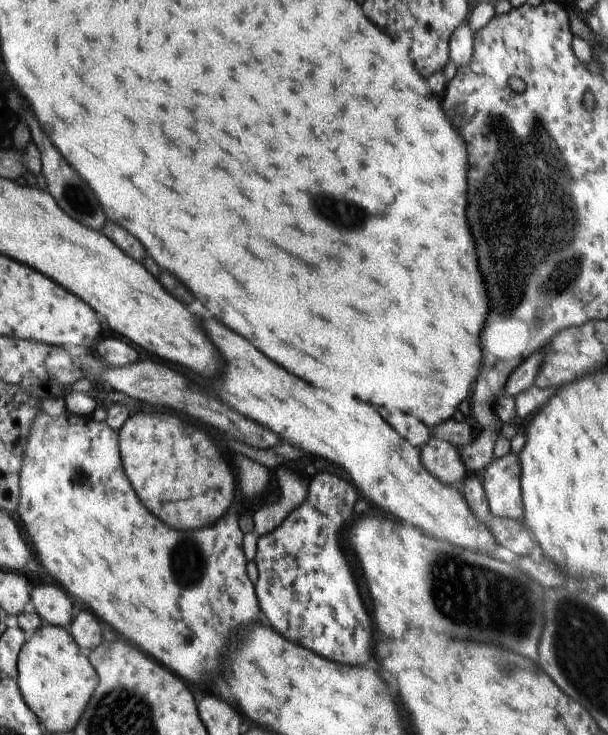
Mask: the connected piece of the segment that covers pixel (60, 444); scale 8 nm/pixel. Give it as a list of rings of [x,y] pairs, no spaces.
[[[40,410],[34,426],[31,427],[26,451],[24,452],[23,466],[20,467],[20,498],[18,516],[22,524],[25,524],[28,538],[32,538],[32,548],[36,548],[36,560],[38,560],[50,577],[56,576],[57,586],[72,594],[72,597],[86,598],[86,604],[92,608],[92,612],[112,628],[116,628],[124,638],[140,646],[144,652],[148,652],[152,658],[162,662],[172,672],[180,674],[184,680],[190,680],[194,684],[200,684],[206,680],[208,674],[218,676],[222,672],[222,662],[228,650],[232,648],[232,638],[238,634],[238,630],[248,628],[248,624],[256,622],[260,616],[260,604],[256,598],[255,584],[246,574],[246,555],[242,548],[244,533],[240,530],[238,522],[238,510],[236,504],[212,526],[198,528],[198,530],[176,530],[168,528],[162,520],[158,520],[152,512],[140,504],[130,480],[126,478],[122,460],[120,460],[119,432],[116,432],[106,421],[96,422],[92,416],[78,416],[66,411],[62,416],[48,416],[48,413]]]

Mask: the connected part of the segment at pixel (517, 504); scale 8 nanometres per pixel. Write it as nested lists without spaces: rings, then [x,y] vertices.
[[[508,453],[496,457],[482,476],[486,500],[493,516],[518,521],[523,515],[522,492],[520,492],[520,458]]]

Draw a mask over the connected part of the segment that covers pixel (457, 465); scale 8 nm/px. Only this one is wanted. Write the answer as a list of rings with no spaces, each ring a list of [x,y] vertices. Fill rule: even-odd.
[[[432,436],[420,450],[422,464],[446,484],[460,484],[466,478],[466,466],[458,454],[458,447],[438,436]]]

